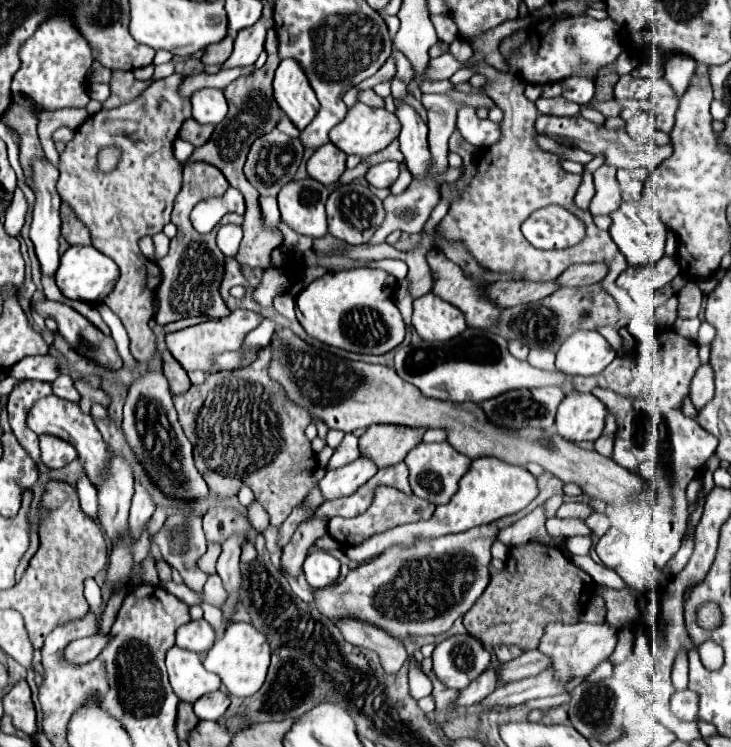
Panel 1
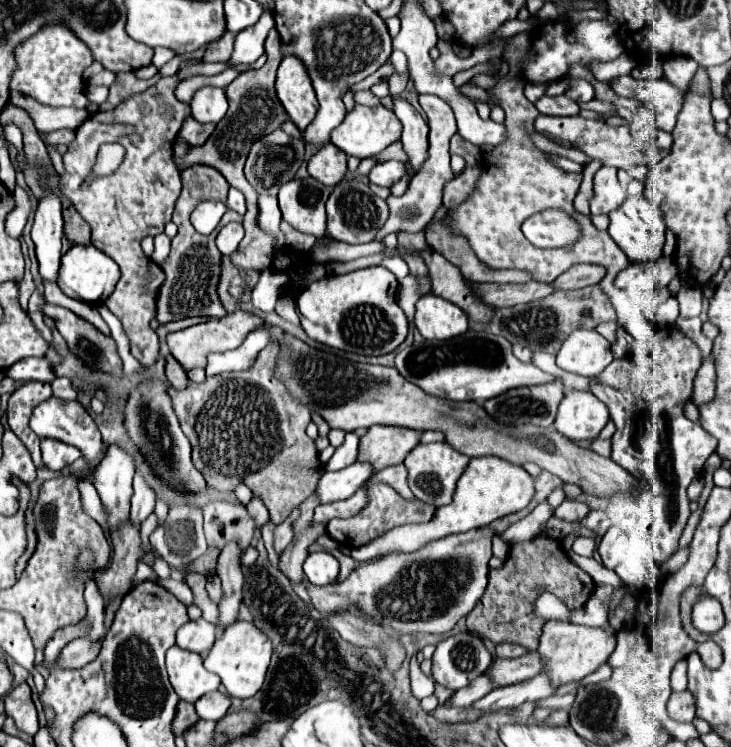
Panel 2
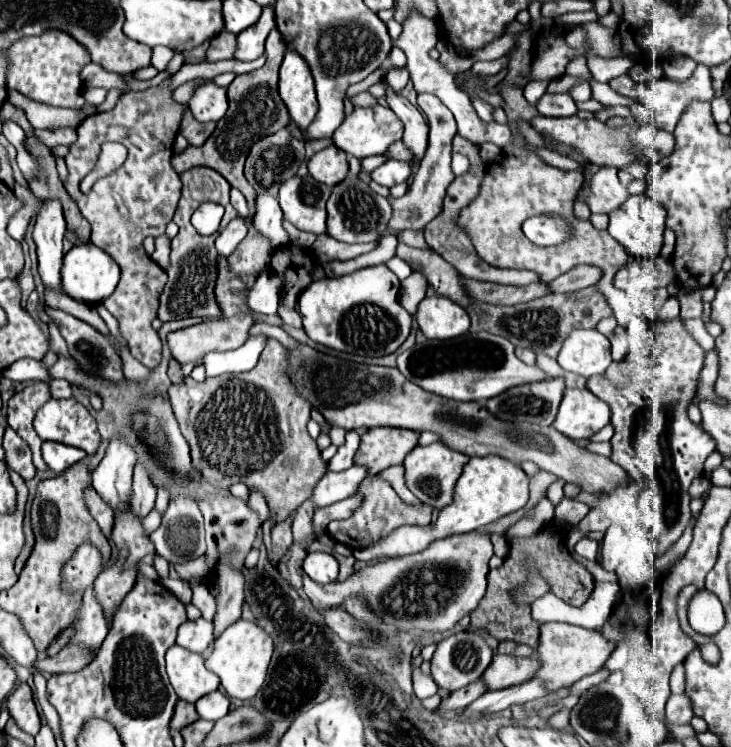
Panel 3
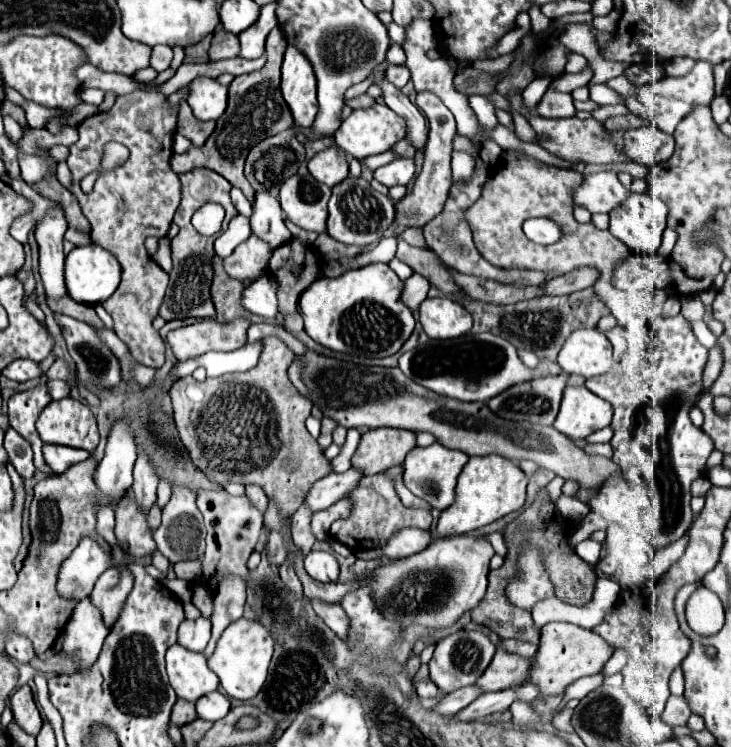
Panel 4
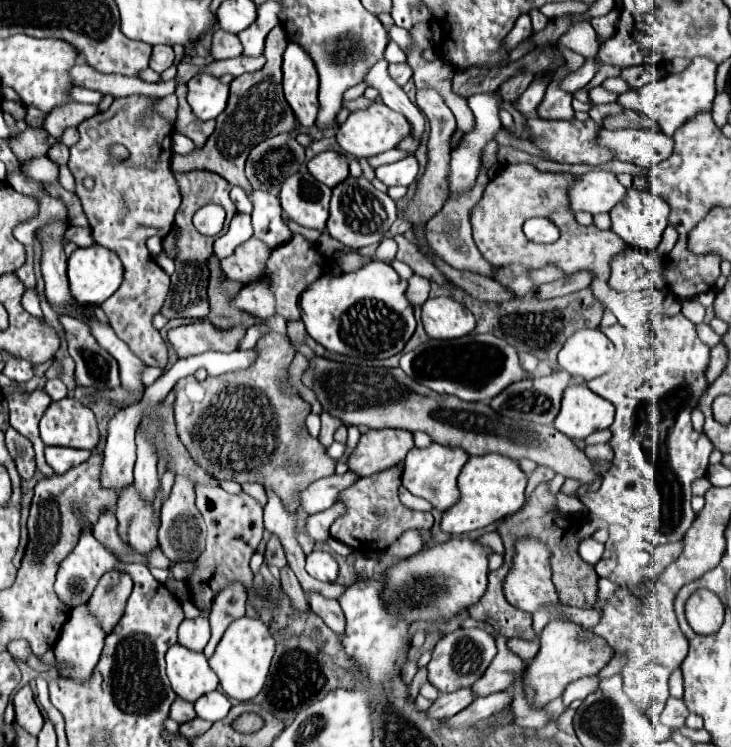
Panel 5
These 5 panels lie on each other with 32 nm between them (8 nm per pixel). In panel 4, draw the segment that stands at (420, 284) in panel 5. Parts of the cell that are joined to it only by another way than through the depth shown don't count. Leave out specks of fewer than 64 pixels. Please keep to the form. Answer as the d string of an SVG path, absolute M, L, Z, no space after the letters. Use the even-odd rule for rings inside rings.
M412 274L406 282L404 282L404 290L402 290L402 302L408 304L408 308L412 312L418 310L418 306L422 304L422 300L426 300L426 294L428 294L428 288L430 288L430 282L420 276L420 274Z

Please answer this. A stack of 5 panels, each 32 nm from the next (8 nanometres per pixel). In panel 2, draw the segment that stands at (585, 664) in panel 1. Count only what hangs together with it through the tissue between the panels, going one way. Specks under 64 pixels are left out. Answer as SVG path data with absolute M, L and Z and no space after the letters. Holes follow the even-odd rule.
M550 620L544 626L538 652L546 658L544 672L550 676L554 686L562 686L574 680L582 680L592 674L600 664L604 664L616 648L616 636L606 628L592 628L582 624Z

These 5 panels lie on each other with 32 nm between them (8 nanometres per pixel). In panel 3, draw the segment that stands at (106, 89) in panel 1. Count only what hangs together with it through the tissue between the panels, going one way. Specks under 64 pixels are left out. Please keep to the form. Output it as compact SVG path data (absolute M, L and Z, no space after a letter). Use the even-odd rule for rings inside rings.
M86 88L86 90L84 90L84 98L86 98L86 102L92 104L92 106L100 106L100 104L104 102L106 94L108 94L106 88Z

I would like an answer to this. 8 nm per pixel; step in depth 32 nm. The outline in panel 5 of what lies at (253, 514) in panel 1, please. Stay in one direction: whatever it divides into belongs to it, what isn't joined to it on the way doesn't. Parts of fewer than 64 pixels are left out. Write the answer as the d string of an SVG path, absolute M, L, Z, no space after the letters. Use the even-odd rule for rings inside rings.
M244 484L242 488L244 488L244 492L246 492L248 496L252 496L258 504L262 504L262 508L266 506L266 492L264 492L264 488L262 488L260 484Z

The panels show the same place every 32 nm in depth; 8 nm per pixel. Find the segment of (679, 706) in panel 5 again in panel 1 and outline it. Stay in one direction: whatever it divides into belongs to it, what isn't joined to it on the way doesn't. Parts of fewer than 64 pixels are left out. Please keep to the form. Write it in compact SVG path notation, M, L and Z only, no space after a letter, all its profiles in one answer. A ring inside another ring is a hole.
M680 690L672 696L670 700L670 708L672 712L680 718L680 720L696 720L696 714L698 714L698 694L692 692L692 690Z

